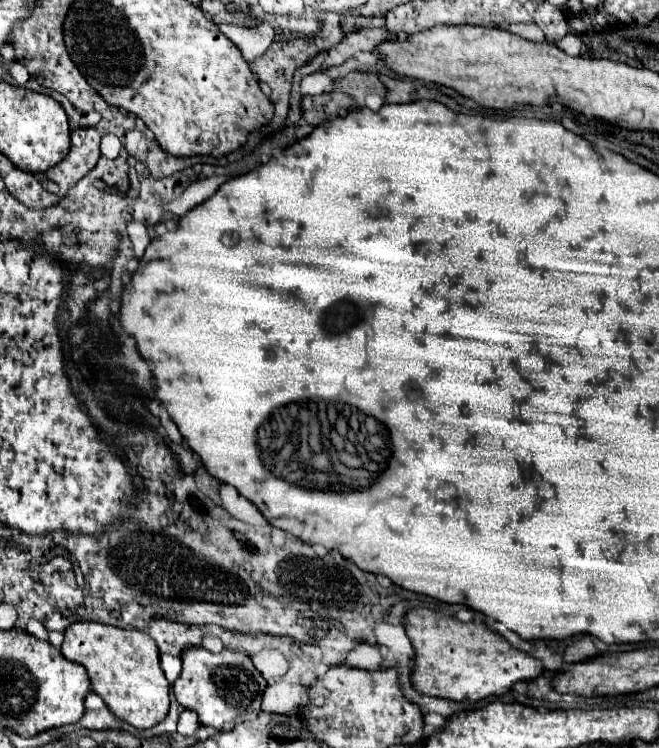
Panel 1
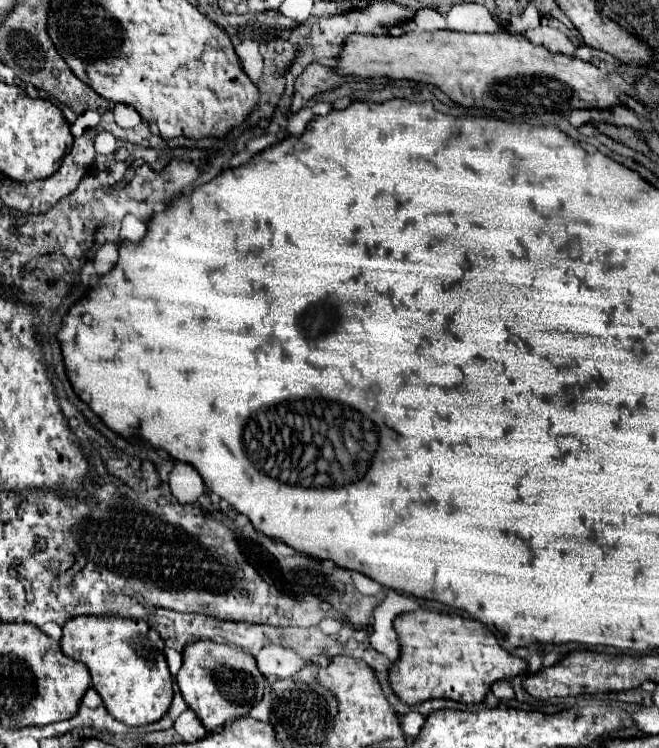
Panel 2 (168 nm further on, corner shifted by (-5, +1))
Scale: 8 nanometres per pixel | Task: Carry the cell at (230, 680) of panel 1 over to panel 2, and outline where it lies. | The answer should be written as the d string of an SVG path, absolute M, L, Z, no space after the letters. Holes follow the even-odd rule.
M195 641L193 645L187 645L183 649L183 665L175 677L181 695L187 703L187 707L197 715L197 719L203 723L203 727L207 731L213 731L237 717L247 715L255 703L259 703L263 699L265 693L265 685L263 685L263 675L257 669L255 659L245 653L243 649L237 649L233 645L219 645L215 641Z

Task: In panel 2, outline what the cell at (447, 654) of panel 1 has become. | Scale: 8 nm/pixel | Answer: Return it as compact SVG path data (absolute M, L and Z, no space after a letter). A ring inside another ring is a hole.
M427 609L401 613L393 621L399 639L399 659L389 669L393 693L407 705L427 699L453 699L465 705L481 703L493 681L527 673L523 659L507 653L495 635L479 621Z

